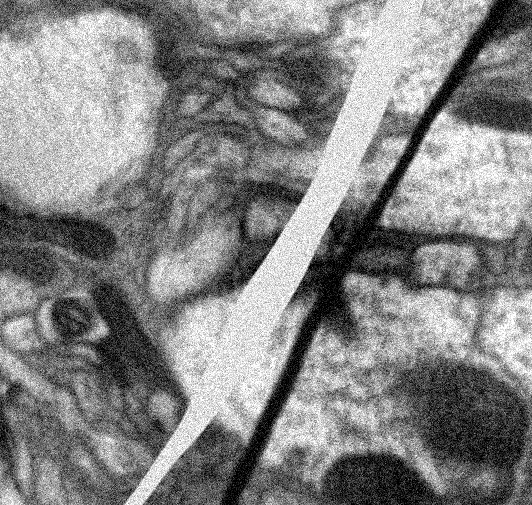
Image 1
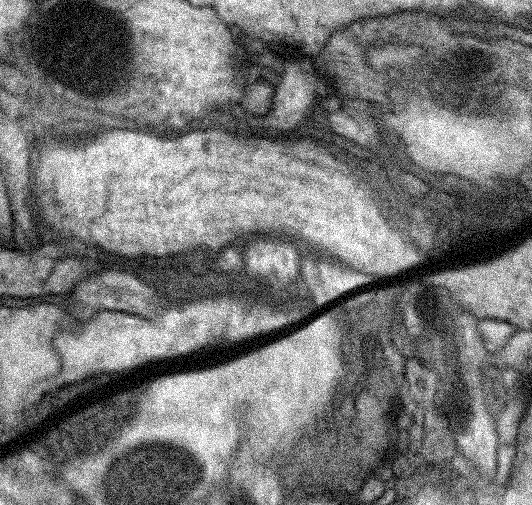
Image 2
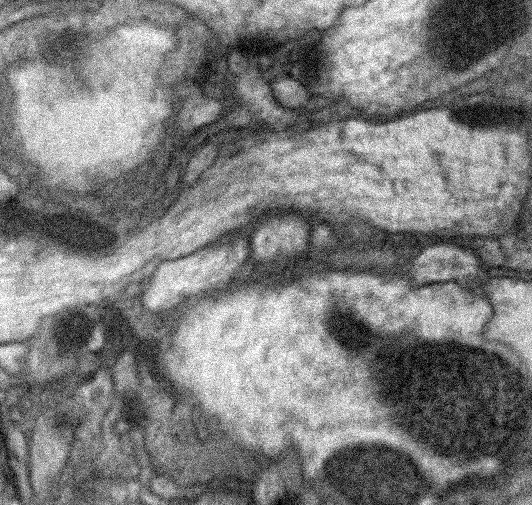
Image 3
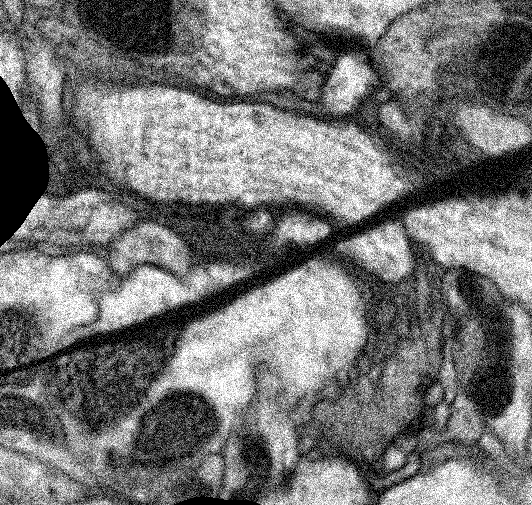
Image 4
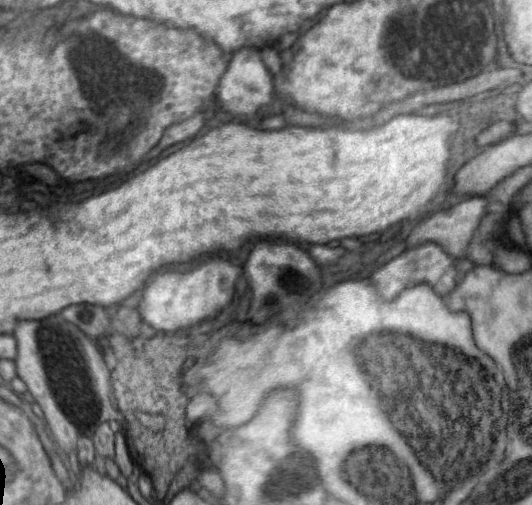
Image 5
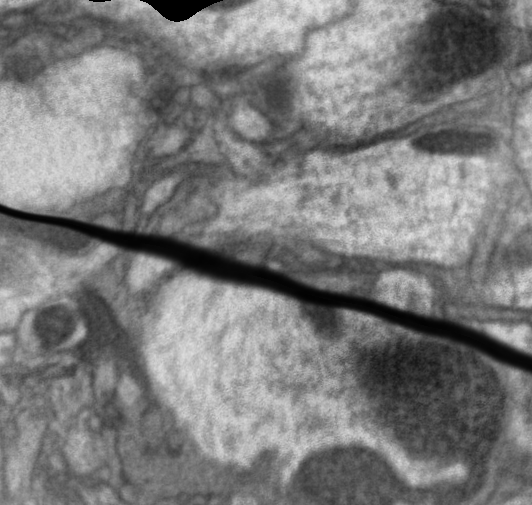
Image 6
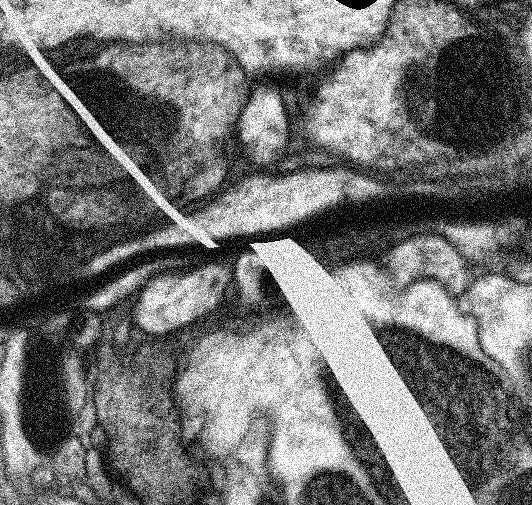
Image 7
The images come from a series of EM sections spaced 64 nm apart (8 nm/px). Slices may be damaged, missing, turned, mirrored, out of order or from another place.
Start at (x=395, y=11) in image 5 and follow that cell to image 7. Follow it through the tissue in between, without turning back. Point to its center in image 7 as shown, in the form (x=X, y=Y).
(x=433, y=75)

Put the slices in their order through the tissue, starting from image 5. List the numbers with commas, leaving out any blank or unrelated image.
5, 7, 4, 2, 3, 6, 1

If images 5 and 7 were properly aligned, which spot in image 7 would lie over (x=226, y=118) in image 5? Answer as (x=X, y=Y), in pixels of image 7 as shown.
(x=245, y=167)

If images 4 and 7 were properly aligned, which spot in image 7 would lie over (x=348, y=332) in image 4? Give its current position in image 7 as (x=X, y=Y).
(x=189, y=389)

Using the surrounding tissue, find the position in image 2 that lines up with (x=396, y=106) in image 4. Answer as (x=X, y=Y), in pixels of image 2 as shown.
(x=348, y=116)

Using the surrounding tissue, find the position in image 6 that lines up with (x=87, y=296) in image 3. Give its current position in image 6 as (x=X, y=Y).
(x=69, y=288)

